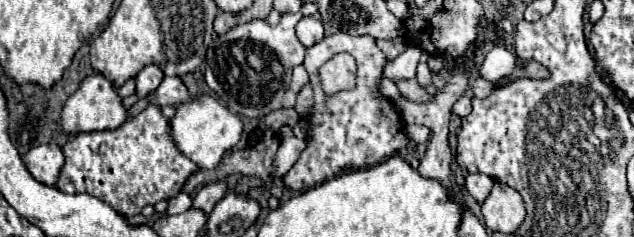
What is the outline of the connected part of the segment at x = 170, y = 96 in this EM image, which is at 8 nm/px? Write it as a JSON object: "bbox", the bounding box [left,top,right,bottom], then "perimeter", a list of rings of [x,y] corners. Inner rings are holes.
{"bbox":[128,77,188,117],"perimeter":[[[164,77],[162,83],[158,85],[156,91],[152,91],[150,95],[138,99],[138,103],[134,103],[128,111],[130,117],[136,117],[140,111],[144,111],[148,105],[182,105],[184,101],[188,101],[188,89],[184,87],[184,83],[180,81],[180,77]]]}

